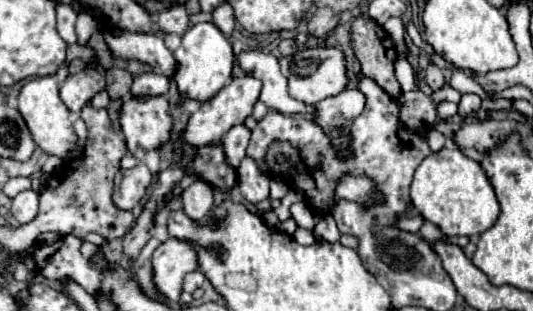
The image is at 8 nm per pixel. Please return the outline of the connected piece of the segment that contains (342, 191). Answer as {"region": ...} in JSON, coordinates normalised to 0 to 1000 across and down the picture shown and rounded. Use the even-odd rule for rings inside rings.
{"region":[[[645,563],[645,569],[634,582],[630,633],[634,633],[634,640],[668,646],[668,653],[675,653],[675,659],[687,659],[698,601],[702,601],[702,588],[698,588],[687,563],[675,563],[675,569]]]}

